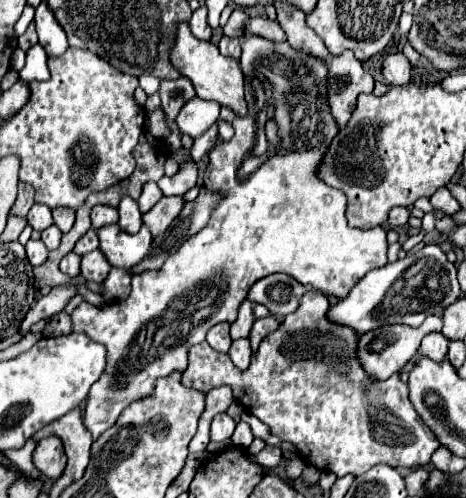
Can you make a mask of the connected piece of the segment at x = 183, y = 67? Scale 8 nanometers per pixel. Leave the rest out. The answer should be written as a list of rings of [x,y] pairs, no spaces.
[[[179,24],[179,28],[177,28],[177,40],[175,40],[175,46],[171,50],[171,62],[183,76],[187,76],[193,82],[199,98],[215,100],[221,106],[231,108],[237,116],[247,114],[247,102],[245,102],[245,90],[243,90],[245,78],[241,76],[239,62],[229,58],[229,56],[223,56],[213,42],[197,40],[191,34],[189,24]]]

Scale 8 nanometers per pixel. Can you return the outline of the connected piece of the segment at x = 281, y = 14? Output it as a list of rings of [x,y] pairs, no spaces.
[[[275,4],[277,18],[281,28],[287,34],[287,42],[297,50],[311,56],[317,56],[319,60],[329,60],[331,52],[325,48],[325,42],[305,24],[305,14],[289,4]]]

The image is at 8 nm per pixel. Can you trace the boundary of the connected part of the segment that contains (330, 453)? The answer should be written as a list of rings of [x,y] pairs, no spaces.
[[[307,292],[301,298],[299,308],[293,314],[285,316],[283,324],[261,342],[259,350],[251,358],[251,366],[245,372],[235,368],[235,364],[229,360],[229,354],[213,350],[207,342],[193,346],[189,352],[189,366],[183,372],[183,384],[201,392],[209,392],[213,386],[231,386],[235,400],[243,402],[245,408],[251,410],[251,414],[267,424],[273,436],[293,442],[305,462],[311,462],[321,470],[335,472],[337,476],[359,476],[377,464],[389,464],[393,468],[427,466],[441,442],[437,440],[437,436],[433,436],[433,430],[429,430],[429,426],[417,416],[409,400],[407,384],[401,382],[399,374],[383,382],[371,380],[359,366],[355,356],[357,334],[353,334],[345,326],[331,324],[325,318],[327,310],[329,300],[323,294]]]

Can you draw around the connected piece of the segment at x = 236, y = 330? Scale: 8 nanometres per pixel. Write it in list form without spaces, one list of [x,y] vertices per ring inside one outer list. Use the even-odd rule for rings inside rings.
[[[245,300],[239,306],[239,318],[231,324],[231,338],[233,340],[237,340],[237,338],[249,338],[253,320],[255,320],[255,316],[253,316],[253,302]]]

